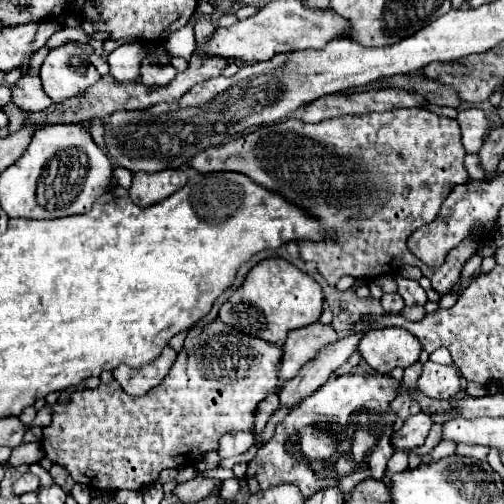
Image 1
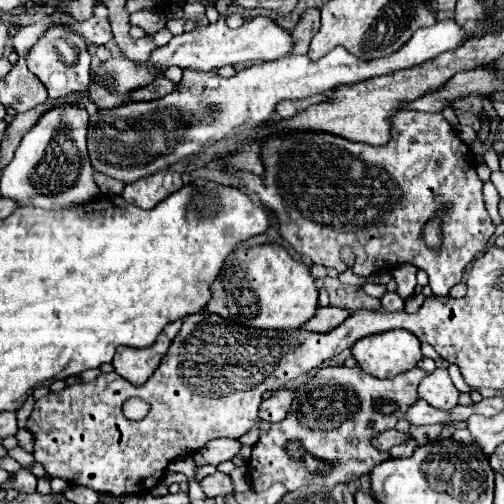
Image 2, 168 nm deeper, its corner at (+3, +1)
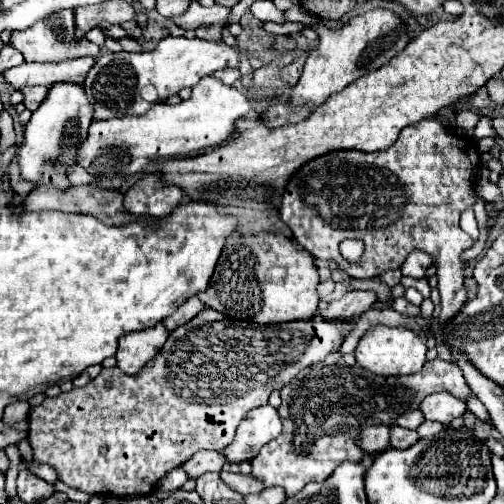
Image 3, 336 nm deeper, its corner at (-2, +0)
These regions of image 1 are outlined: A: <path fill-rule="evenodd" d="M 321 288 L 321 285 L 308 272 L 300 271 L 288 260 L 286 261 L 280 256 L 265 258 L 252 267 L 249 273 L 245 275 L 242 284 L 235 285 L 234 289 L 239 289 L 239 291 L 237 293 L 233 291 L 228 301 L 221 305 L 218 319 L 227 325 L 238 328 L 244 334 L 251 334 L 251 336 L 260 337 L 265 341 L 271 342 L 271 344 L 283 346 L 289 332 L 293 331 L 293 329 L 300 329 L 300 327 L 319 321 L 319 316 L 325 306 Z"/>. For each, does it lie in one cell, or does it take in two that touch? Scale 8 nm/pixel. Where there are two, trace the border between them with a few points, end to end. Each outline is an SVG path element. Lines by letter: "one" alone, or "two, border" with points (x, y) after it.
A: one

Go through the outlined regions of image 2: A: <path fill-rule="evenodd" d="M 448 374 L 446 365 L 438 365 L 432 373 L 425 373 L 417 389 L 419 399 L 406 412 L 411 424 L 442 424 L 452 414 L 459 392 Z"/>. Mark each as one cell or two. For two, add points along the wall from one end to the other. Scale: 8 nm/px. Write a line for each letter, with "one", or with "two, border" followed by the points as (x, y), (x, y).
A: two, border (419, 399), (425, 399), (432, 406), (440, 409), (450, 410)

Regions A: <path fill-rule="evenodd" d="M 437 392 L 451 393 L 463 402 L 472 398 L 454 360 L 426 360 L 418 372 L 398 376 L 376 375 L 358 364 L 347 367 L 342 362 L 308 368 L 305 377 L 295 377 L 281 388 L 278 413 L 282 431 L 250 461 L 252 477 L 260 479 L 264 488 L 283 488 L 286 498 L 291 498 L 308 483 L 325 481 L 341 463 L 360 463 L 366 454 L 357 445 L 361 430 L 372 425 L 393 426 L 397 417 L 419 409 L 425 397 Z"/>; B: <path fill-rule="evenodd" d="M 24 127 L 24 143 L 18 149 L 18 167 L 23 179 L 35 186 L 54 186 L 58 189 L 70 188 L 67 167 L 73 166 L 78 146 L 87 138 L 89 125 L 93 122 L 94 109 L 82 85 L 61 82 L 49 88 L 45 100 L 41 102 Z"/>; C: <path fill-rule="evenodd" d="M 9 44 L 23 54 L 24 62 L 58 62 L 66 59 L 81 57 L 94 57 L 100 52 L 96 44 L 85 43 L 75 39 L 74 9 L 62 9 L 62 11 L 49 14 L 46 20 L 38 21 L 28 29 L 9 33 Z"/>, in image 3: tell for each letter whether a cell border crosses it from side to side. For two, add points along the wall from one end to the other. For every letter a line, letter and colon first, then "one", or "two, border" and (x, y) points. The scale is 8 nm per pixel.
A: one
B: one
C: one

